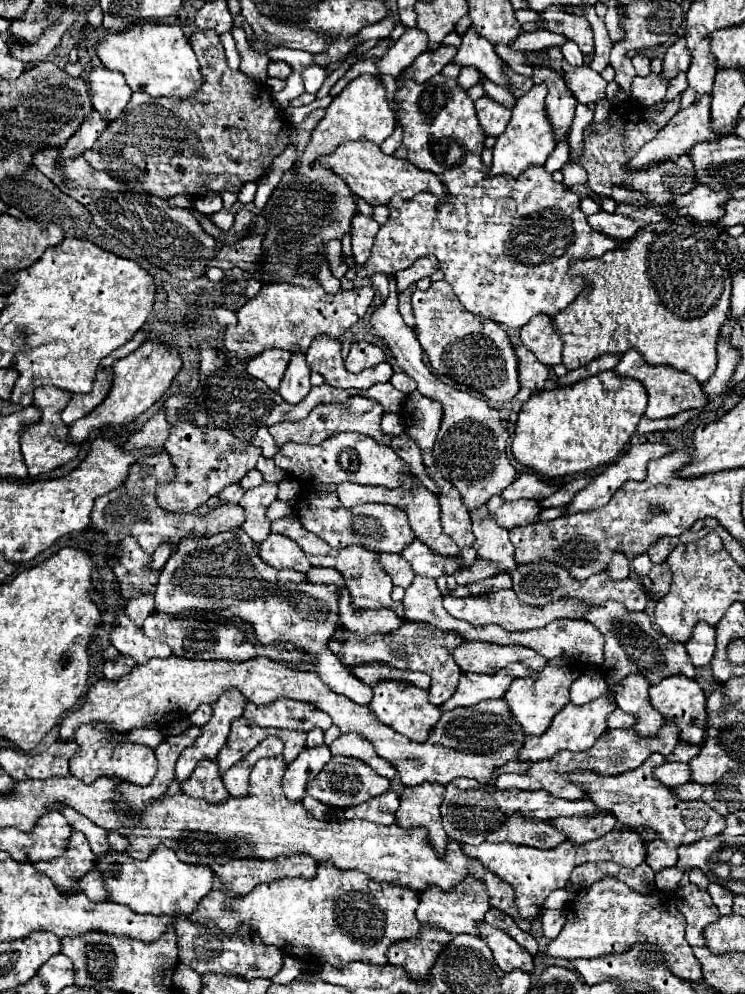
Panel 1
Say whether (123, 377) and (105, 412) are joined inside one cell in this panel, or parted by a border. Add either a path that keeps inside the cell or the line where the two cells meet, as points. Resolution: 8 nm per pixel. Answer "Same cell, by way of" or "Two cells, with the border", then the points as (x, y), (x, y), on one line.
Same cell, by way of (117, 394)

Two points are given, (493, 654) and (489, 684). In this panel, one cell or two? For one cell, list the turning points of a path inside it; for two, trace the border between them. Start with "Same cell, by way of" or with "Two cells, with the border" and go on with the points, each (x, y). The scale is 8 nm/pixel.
Two cells, with the border (463, 672), (492, 674), (496, 673), (496, 671), (501, 671), (513, 662), (524, 663), (524, 665), (527, 665), (535, 672)

